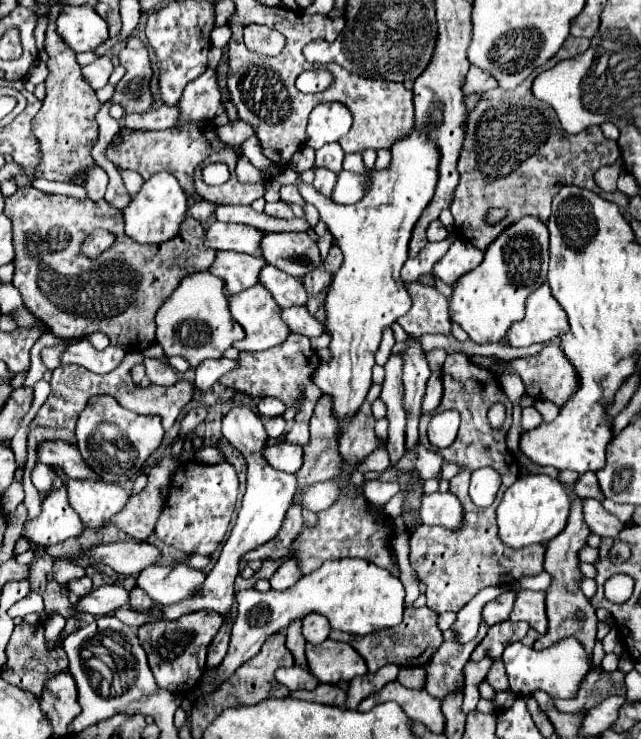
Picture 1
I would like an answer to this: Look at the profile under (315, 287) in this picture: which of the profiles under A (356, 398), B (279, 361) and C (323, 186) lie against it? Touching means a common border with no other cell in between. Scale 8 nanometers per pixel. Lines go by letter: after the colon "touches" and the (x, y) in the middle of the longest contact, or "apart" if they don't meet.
A: touches (327, 290)
B: apart
C: apart

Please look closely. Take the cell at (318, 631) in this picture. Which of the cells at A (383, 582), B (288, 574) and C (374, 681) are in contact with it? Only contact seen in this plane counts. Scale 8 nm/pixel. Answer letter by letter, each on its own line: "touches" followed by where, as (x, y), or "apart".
A: touches (319, 614)
B: apart
C: apart

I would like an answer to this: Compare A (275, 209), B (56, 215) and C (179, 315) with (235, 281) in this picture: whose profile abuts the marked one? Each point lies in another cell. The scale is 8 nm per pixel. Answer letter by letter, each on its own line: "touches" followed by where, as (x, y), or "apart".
A: apart
B: touches (212, 261)
C: touches (222, 280)

